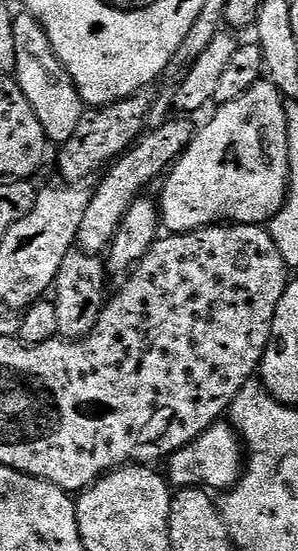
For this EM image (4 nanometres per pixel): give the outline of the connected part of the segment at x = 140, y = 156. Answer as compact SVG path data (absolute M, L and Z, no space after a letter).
M180 115L162 123L162 127L148 129L144 136L127 153L116 158L107 172L95 182L97 185L92 189L90 207L86 207L86 215L82 215L82 224L78 226L76 245L80 251L93 255L107 254L126 211L130 211L133 203L148 191L152 181L159 182L171 170L192 142L194 125L192 129L188 120L187 116Z

